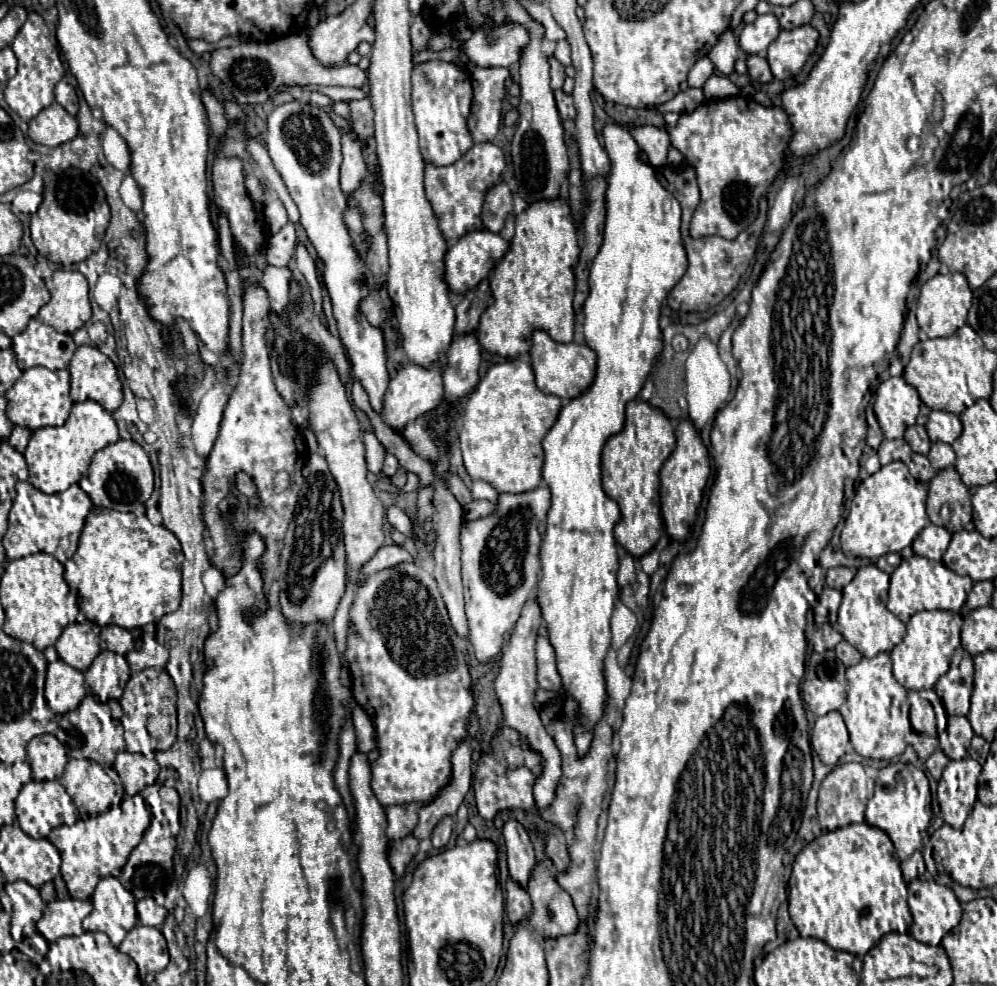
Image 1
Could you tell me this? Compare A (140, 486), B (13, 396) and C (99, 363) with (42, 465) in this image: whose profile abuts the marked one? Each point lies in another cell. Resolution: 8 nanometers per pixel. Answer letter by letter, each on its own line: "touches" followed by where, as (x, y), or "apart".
A: touches (93, 456)
B: touches (55, 426)
C: touches (97, 403)

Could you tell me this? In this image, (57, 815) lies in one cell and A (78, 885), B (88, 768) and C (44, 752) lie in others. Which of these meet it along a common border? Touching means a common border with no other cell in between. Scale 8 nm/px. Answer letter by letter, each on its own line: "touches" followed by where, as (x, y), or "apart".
A: touches (61, 825)
B: touches (67, 792)
C: touches (45, 780)

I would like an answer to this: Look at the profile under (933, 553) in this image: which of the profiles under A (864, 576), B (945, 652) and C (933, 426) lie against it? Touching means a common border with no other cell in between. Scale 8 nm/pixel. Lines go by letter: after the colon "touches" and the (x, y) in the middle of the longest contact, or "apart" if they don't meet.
A: apart
B: apart
C: apart

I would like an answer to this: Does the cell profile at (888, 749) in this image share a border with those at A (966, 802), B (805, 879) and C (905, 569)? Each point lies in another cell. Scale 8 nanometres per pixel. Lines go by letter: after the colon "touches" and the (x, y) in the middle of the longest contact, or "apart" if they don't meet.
A: apart
B: apart
C: apart

